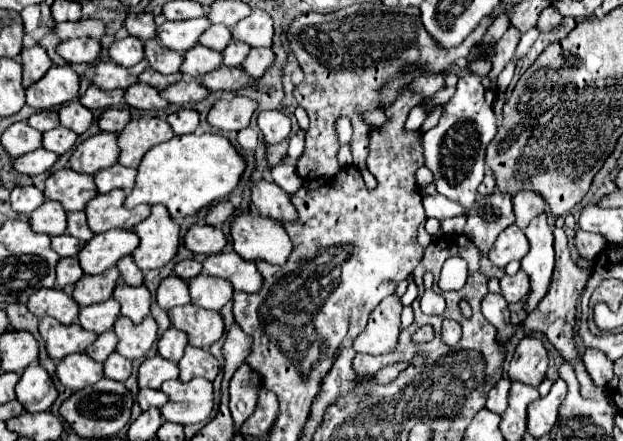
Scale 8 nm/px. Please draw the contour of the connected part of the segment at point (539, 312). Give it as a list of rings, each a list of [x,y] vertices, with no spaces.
[[[555,227],[553,229],[555,235],[555,271],[553,271],[553,279],[549,285],[549,291],[545,293],[545,297],[539,301],[539,305],[521,321],[521,327],[527,331],[541,331],[545,333],[545,337],[553,343],[553,347],[559,351],[559,355],[573,365],[575,375],[579,379],[581,385],[581,397],[585,399],[603,399],[605,397],[605,387],[597,387],[593,383],[593,379],[589,377],[583,361],[579,359],[579,351],[575,345],[575,305],[577,305],[577,297],[579,293],[585,289],[589,277],[591,277],[591,269],[581,269],[577,267],[571,257],[569,257],[569,247],[567,247],[567,235],[563,229]]]

